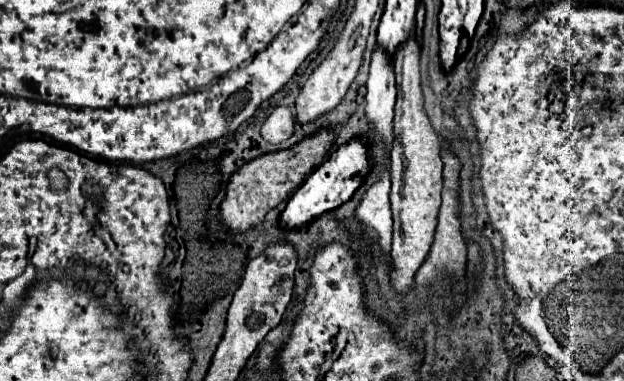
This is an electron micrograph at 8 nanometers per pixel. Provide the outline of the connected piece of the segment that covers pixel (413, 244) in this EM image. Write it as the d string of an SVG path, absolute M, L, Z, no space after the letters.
M411 32L409 40L403 42L395 52L395 76L397 76L397 104L395 104L395 142L391 150L391 212L393 212L393 272L391 284L397 292L405 292L415 278L415 272L427 258L427 252L433 244L433 234L437 226L437 214L441 206L443 190L443 162L441 148L435 130L429 124L429 118L423 112L423 96L419 86L419 42Z

